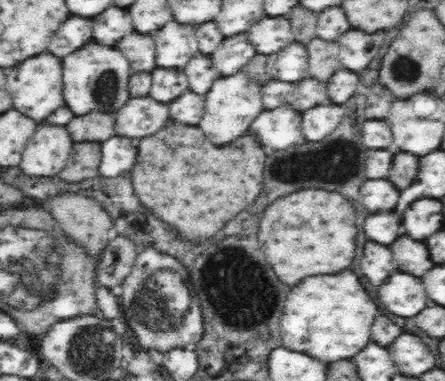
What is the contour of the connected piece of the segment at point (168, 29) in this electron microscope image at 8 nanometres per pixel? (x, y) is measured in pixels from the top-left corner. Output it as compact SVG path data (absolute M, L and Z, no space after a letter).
M168 22L152 36L156 40L156 66L160 68L182 68L198 54L198 40L190 24Z

